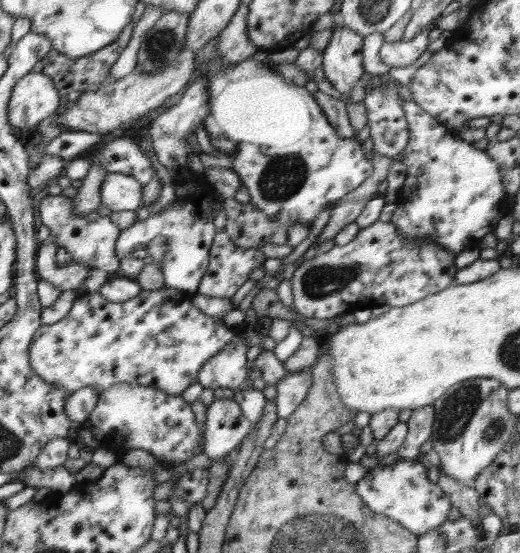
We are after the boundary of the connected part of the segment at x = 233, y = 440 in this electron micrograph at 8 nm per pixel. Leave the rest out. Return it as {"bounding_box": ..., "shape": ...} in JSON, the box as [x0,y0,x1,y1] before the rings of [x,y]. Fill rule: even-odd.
{"bounding_box":[204,399,252,462],"shape":[[[215,399],[207,408],[204,452],[212,461],[219,462],[242,443],[252,424],[233,399]]]}

